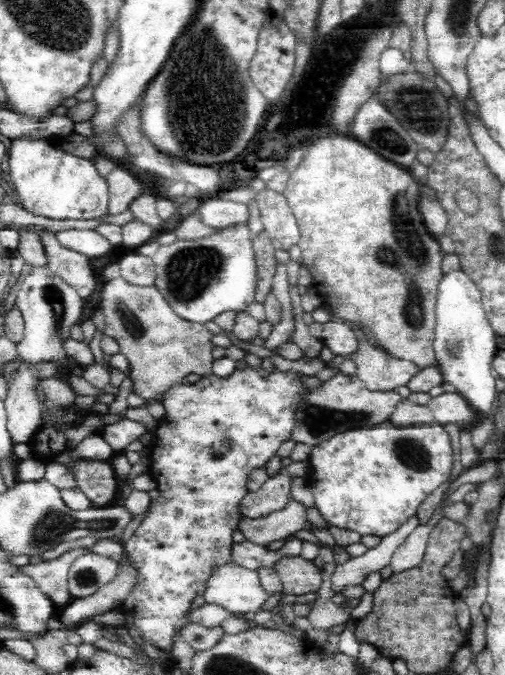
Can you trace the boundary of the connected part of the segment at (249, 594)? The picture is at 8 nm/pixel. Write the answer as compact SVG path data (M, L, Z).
M232 561L218 566L201 589L208 604L218 604L231 615L252 616L261 610L270 593L262 587L257 570L244 568Z

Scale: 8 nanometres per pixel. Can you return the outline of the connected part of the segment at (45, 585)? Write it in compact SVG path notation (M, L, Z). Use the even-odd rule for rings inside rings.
M91 546L74 548L53 560L21 566L19 572L32 578L37 587L52 599L54 606L61 610L73 600L67 581L69 568L76 557L90 551Z

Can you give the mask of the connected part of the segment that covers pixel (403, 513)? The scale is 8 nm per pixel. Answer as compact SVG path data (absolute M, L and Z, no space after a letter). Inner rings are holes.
M390 419L378 425L362 425L332 435L312 448L311 466L306 481L312 489L315 506L328 526L356 530L360 535L384 537L398 530L409 518L416 515L416 508L440 484L450 478L453 450L450 436L443 425L434 421L400 427Z

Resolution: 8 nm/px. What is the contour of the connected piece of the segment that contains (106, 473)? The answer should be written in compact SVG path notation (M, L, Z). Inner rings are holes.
M64 450L54 462L68 467L76 479L77 487L90 499L90 506L106 508L117 494L117 476L109 462L75 460L72 450Z

